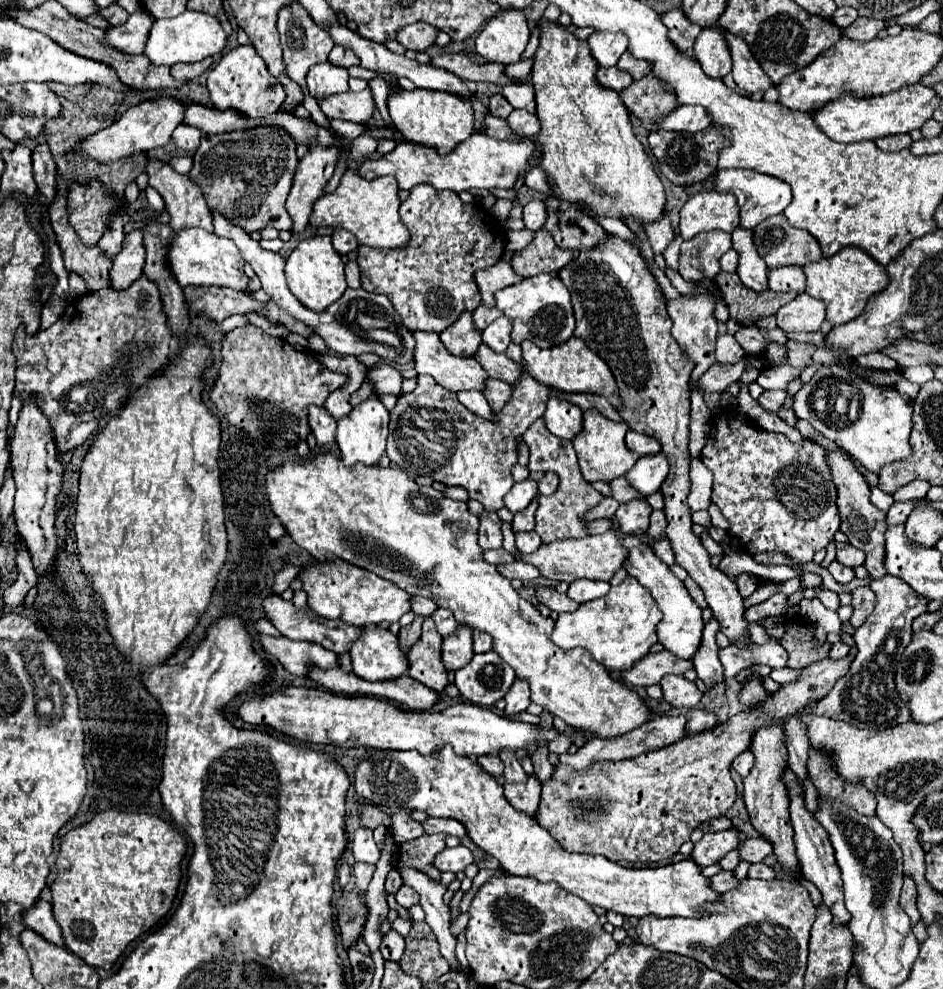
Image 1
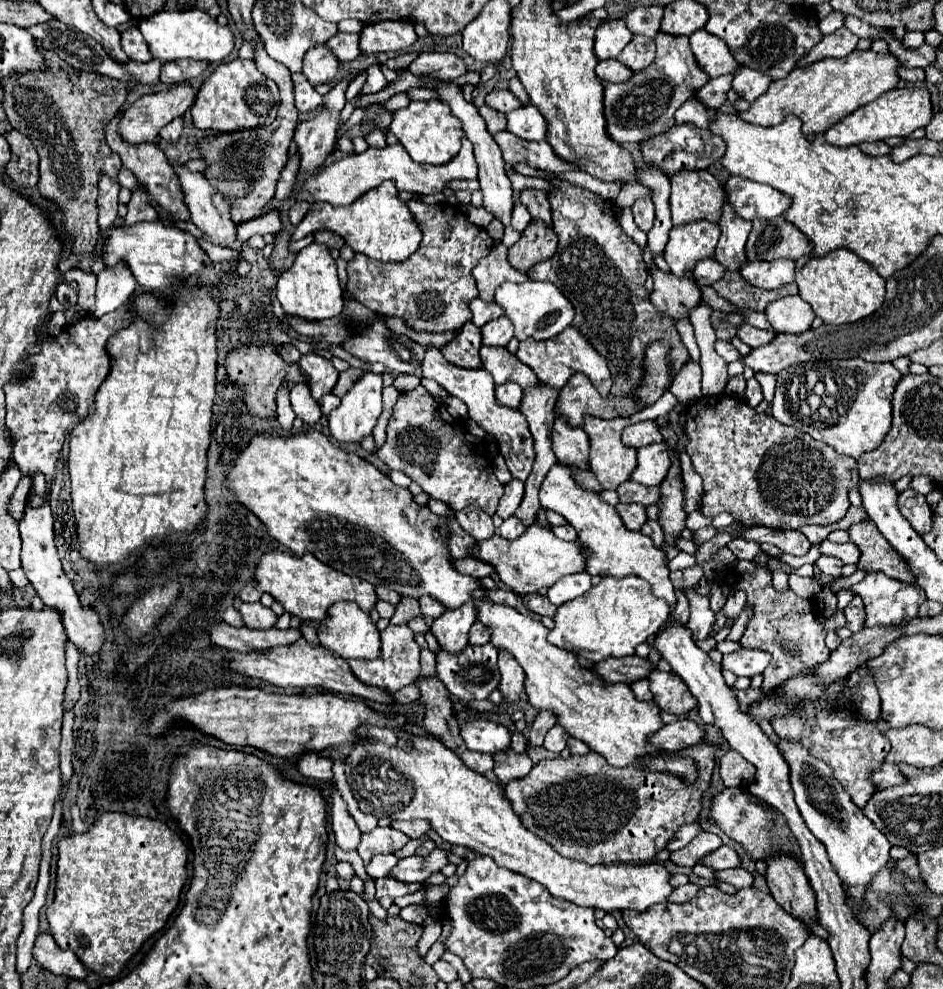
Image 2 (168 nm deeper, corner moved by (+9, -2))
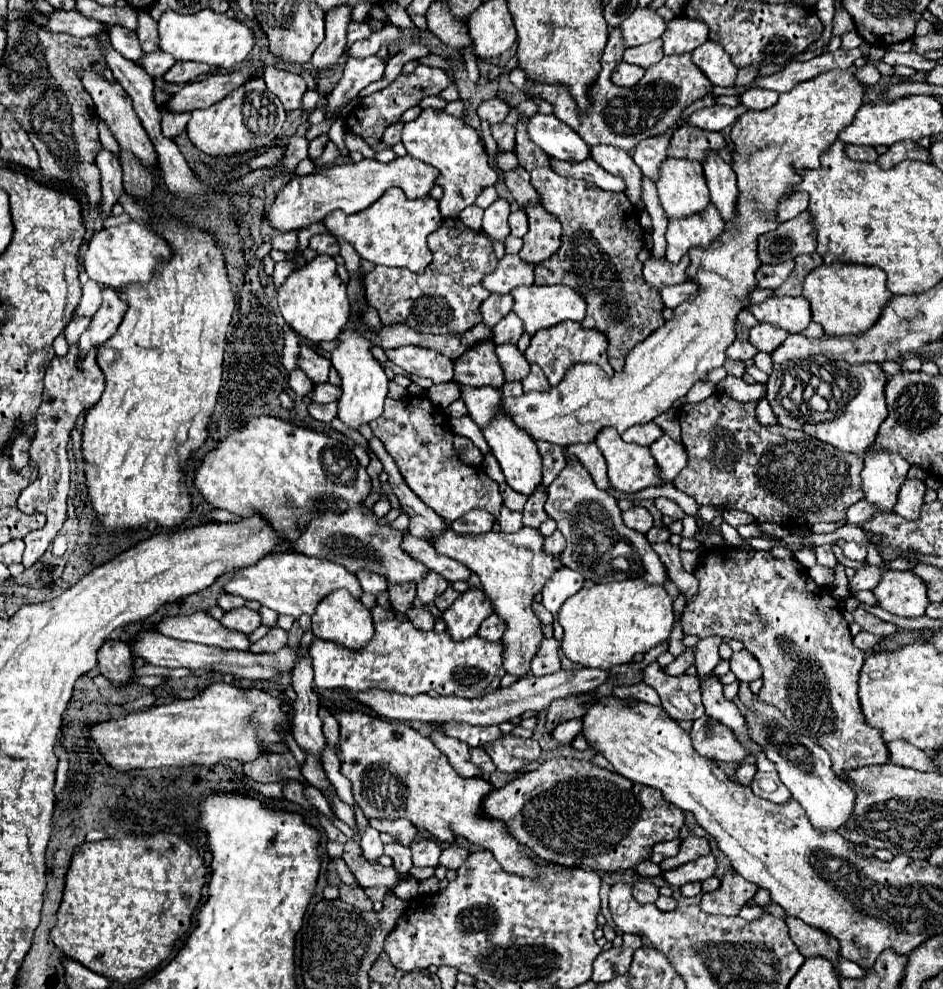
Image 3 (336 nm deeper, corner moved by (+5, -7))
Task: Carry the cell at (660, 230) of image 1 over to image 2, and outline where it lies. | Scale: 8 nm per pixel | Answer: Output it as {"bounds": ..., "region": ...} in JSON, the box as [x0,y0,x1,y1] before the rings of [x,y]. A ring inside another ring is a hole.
{"bounds":[632,197,654,233],"region":[[[650,197],[646,199],[636,199],[634,205],[632,205],[632,213],[634,213],[634,219],[636,219],[636,225],[648,233],[654,225],[654,205],[650,201]]]}

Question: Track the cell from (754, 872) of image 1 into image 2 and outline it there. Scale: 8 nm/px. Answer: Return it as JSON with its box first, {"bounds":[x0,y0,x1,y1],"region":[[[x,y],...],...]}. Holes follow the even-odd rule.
{"bounds":[714,867,752,889],"region":[[[742,867],[714,871],[714,877],[716,877],[716,881],[728,881],[736,889],[744,889],[744,887],[750,887],[752,885],[752,875],[748,871],[744,871]]]}

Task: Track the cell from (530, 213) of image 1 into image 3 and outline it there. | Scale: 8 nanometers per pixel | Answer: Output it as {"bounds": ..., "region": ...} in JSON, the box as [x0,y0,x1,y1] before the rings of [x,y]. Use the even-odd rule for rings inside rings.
{"bounds":[510,208,528,238],"region":[[[514,208],[514,212],[510,214],[510,230],[514,236],[520,236],[520,238],[528,232],[528,218],[524,210]]]}

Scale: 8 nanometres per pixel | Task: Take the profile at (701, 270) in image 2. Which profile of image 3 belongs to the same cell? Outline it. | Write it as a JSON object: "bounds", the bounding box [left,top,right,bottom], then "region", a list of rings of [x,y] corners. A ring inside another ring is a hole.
{"bounds":[660,282,700,308],"region":[[[684,282],[684,284],[678,284],[678,286],[666,286],[660,290],[660,296],[662,296],[662,302],[668,306],[668,308],[676,308],[680,306],[680,302],[684,302],[686,298],[692,298],[700,292],[700,286],[696,286],[698,282]]]}

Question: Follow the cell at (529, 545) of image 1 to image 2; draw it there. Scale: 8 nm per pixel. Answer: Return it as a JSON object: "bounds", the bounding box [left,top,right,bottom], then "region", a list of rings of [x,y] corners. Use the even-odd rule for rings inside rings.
{"bounds":[498,517,526,539],"region":[[[508,517],[502,525],[500,525],[500,529],[498,529],[498,533],[504,537],[504,539],[512,539],[512,537],[518,537],[518,535],[522,535],[526,531],[526,527],[520,523],[520,519],[518,517]]]}

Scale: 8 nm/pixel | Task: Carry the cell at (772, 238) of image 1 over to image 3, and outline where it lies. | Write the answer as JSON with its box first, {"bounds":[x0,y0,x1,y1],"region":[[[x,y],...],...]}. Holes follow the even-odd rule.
{"bounds":[758,212,816,264],"region":[[[810,212],[782,222],[776,230],[758,238],[758,258],[762,264],[780,264],[800,254],[816,250],[816,232],[810,224]]]}

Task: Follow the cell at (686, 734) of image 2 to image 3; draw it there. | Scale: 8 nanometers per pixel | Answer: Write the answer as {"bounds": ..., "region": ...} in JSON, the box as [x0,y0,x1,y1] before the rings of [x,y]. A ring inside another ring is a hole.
{"bounds":[690,716,748,762],"region":[[[702,716],[694,722],[690,730],[690,740],[694,744],[694,750],[710,760],[722,760],[722,762],[742,762],[748,756],[748,750],[744,750],[734,734],[714,718]]]}

